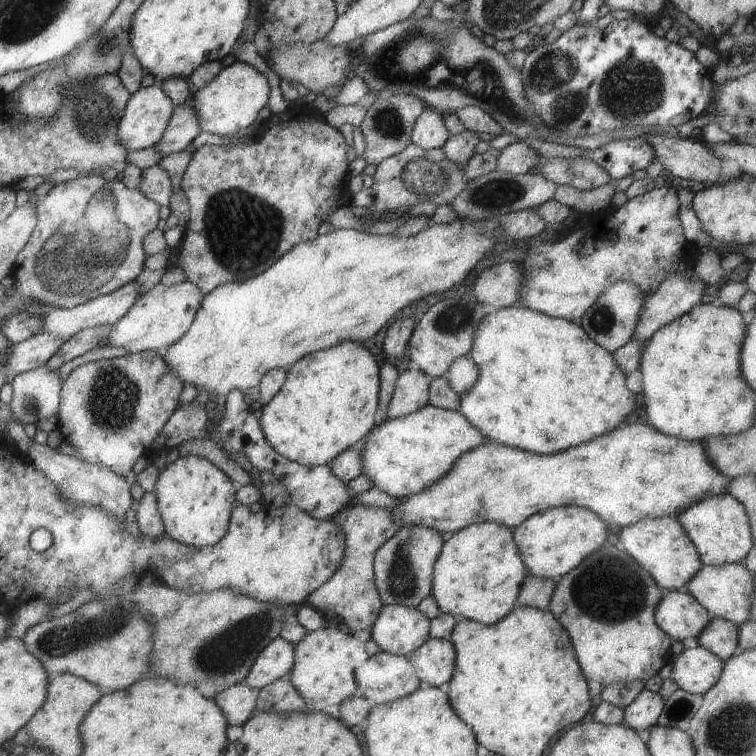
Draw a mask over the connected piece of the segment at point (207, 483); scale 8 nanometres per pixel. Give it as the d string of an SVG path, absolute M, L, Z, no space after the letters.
M195 451L185 457L174 455L159 473L154 488L166 534L171 539L185 545L209 547L216 544L227 533L232 509L238 503L235 497L238 486L224 471L216 467L210 460L198 456Z

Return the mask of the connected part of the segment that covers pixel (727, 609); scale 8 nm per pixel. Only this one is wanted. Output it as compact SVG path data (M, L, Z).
M728 563L720 566L702 565L684 586L684 590L694 598L712 617L720 617L740 625L751 618L752 597L755 591L754 575L741 563Z

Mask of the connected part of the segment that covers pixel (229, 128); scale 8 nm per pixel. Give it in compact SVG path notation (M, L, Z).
M236 60L224 66L220 74L204 88L194 89L192 104L195 106L202 131L220 135L234 135L240 129L253 124L258 112L268 105L270 82L266 76L254 66Z

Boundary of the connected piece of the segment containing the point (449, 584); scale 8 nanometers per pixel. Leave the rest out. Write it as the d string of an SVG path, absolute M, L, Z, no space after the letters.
M496 522L472 524L444 542L433 568L431 595L441 613L496 624L517 606L521 586L528 576L513 537L513 529Z

